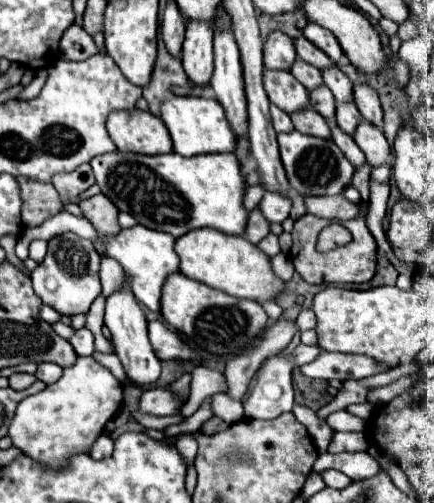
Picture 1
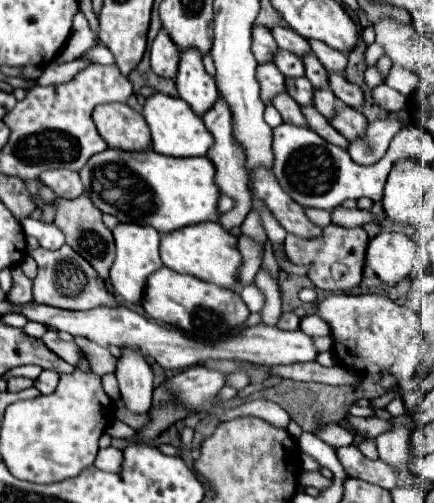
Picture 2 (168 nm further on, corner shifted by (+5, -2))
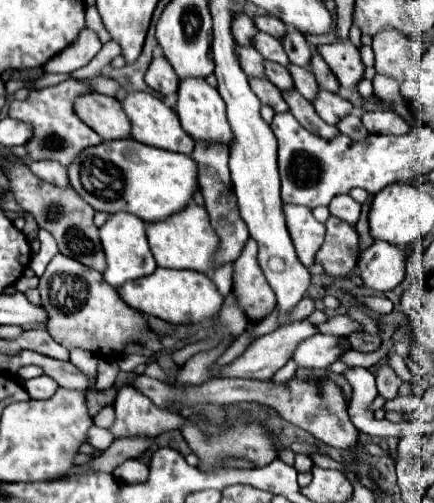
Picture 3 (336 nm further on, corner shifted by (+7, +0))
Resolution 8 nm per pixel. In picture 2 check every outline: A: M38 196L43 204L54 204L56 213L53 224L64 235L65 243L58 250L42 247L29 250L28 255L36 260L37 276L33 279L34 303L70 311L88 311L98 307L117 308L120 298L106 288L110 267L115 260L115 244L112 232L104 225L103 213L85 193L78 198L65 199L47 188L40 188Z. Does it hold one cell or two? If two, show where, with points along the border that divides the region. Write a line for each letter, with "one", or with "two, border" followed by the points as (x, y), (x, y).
A: two, border (65, 243), (81, 255), (104, 281)

